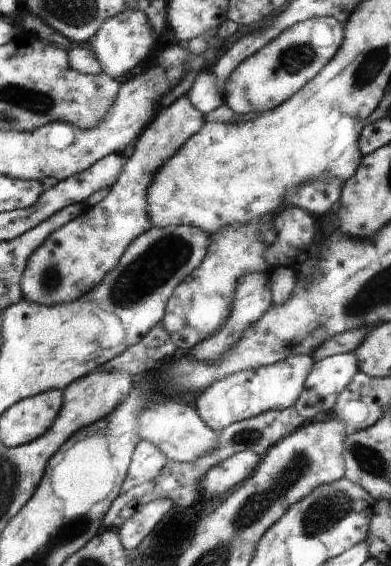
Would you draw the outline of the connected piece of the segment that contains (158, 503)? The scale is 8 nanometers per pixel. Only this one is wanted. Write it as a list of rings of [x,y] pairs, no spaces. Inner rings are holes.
[[[153,500],[136,511],[132,518],[128,518],[117,533],[123,541],[126,550],[134,550],[152,530],[164,518],[164,514],[175,506],[172,500]]]

